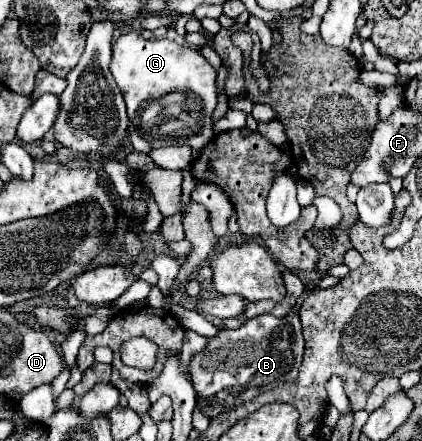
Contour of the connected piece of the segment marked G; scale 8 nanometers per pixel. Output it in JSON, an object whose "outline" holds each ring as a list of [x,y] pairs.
{"outline":[[[126,32],[122,34],[114,48],[112,48],[112,62],[110,72],[114,74],[114,80],[118,88],[124,94],[128,118],[136,126],[138,134],[152,146],[170,146],[170,144],[188,144],[194,150],[202,150],[214,136],[214,124],[212,124],[212,112],[218,104],[218,92],[216,92],[216,70],[214,66],[194,48],[184,48],[168,38],[160,40],[146,40],[138,32]]]}

